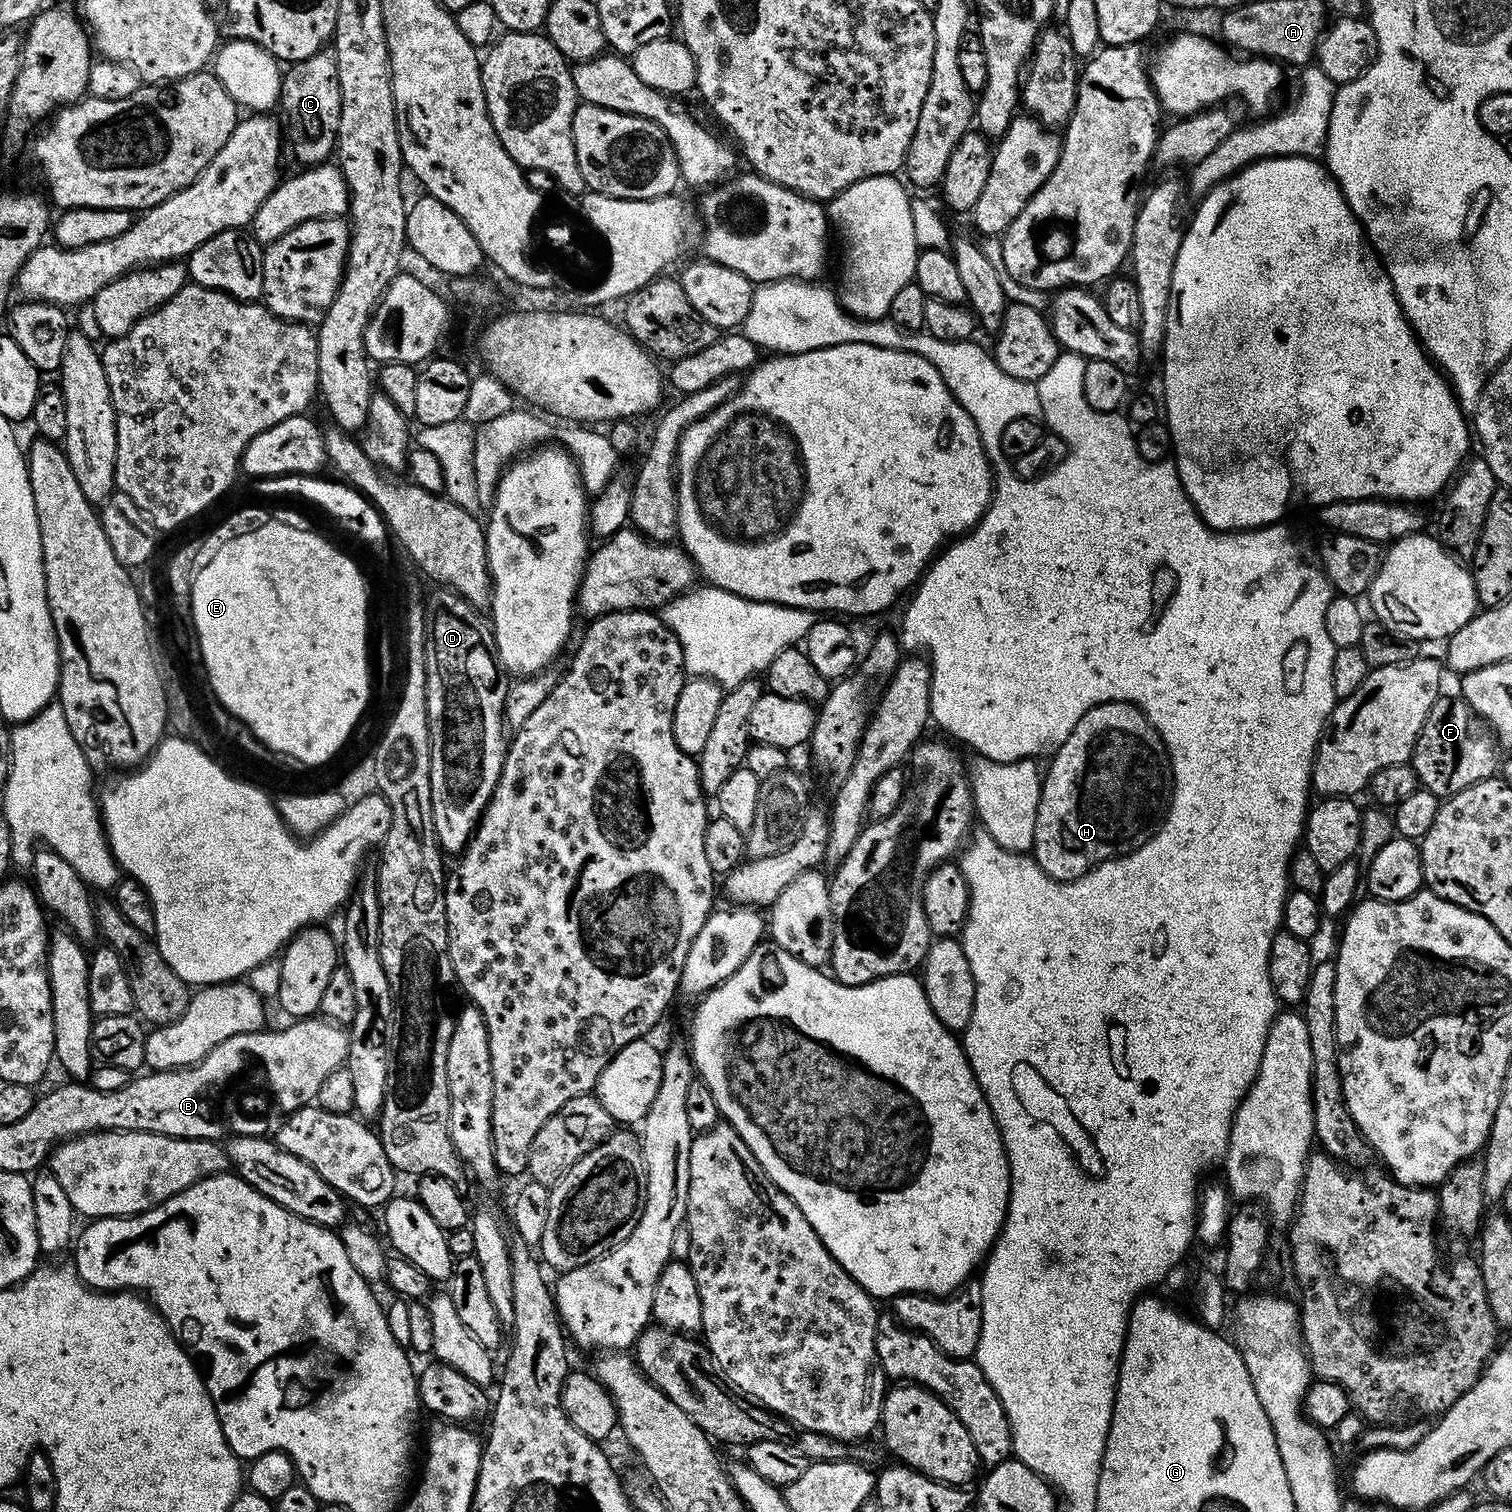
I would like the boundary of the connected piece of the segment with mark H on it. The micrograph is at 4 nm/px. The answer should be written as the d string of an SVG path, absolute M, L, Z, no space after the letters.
M1099 704L1098 706L1094 706L1088 712L1084 712L1082 714L1082 718L1077 720L1076 725L1074 726L1074 730L1068 733L1067 738L1065 738L1062 743L1060 743L1060 747L1055 749L1051 753L1050 759L1052 761L1048 764L1048 772L1043 773L1042 783L1040 785L1040 801L1038 802L1038 814L1034 818L1034 842L1032 843L1031 855L1034 857L1036 861L1036 865L1040 867L1044 873L1050 878L1054 878L1055 880L1076 880L1079 876L1085 876L1090 869L1096 867L1097 864L1102 860L1110 860L1113 856L1124 856L1127 852L1132 852L1135 848L1141 848L1144 843L1152 837L1152 835L1156 832L1157 828L1160 827L1160 824L1164 820L1164 815L1168 812L1168 806L1172 798L1172 767L1170 766L1170 762L1168 761L1168 751L1164 749L1164 743L1162 742L1162 738L1159 734L1154 730L1154 726L1150 726L1150 722L1146 718L1146 714L1142 714L1142 710L1136 707L1135 704Z

